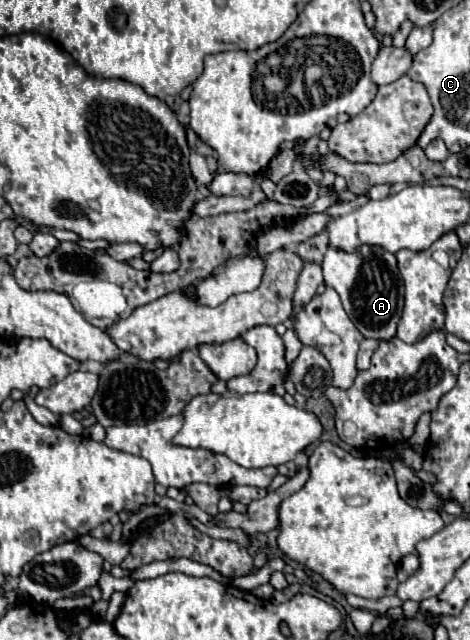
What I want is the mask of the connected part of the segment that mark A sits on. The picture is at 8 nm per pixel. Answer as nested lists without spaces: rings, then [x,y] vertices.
[[[328,248],[322,262],[322,270],[324,268],[324,284],[340,294],[346,314],[360,334],[374,340],[392,340],[404,310],[404,284],[394,254],[382,248],[360,248],[346,256],[346,252],[334,252],[334,248]]]

